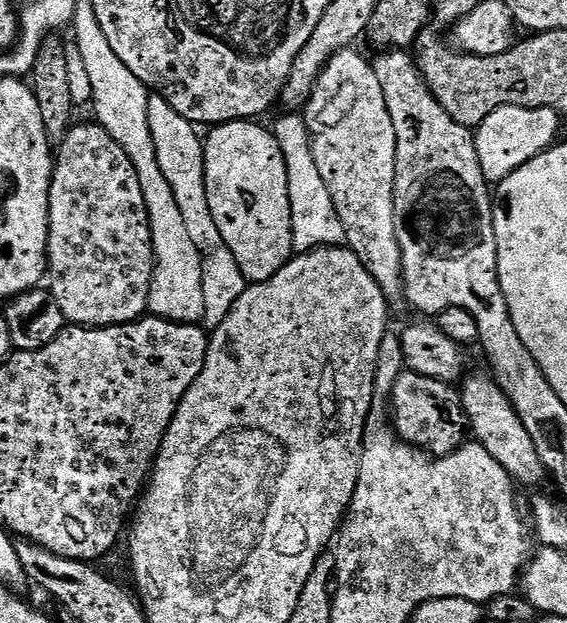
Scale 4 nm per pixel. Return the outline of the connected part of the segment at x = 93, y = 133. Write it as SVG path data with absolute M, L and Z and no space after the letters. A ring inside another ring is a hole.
M76 122L57 147L55 160L55 176L51 178L51 192L49 193L49 237L47 238L47 265L50 274L56 277L49 283L49 290L53 297L57 297L57 305L61 305L61 313L68 324L80 327L116 327L122 323L131 323L135 319L144 318L148 314L147 302L151 292L151 282L155 276L155 249L151 244L151 225L145 197L141 193L141 181L137 177L137 169L133 169L133 161L125 157L125 149L109 137L104 127L98 122Z

